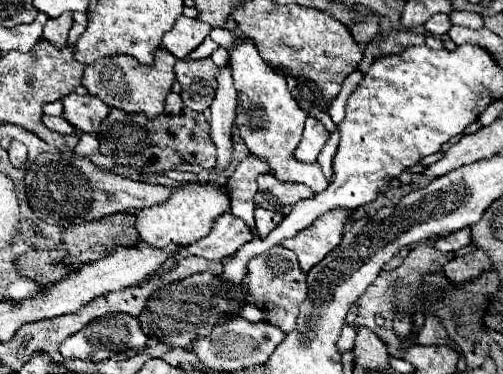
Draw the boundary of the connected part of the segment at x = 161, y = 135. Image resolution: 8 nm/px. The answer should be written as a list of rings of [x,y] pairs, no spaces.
[[[185,106],[179,114],[163,112],[157,118],[111,108],[109,116],[101,124],[97,138],[99,152],[103,156],[111,156],[119,166],[133,168],[139,174],[167,174],[169,170],[199,174],[201,170],[211,170],[215,166],[215,146],[209,138],[209,122],[203,114]]]

